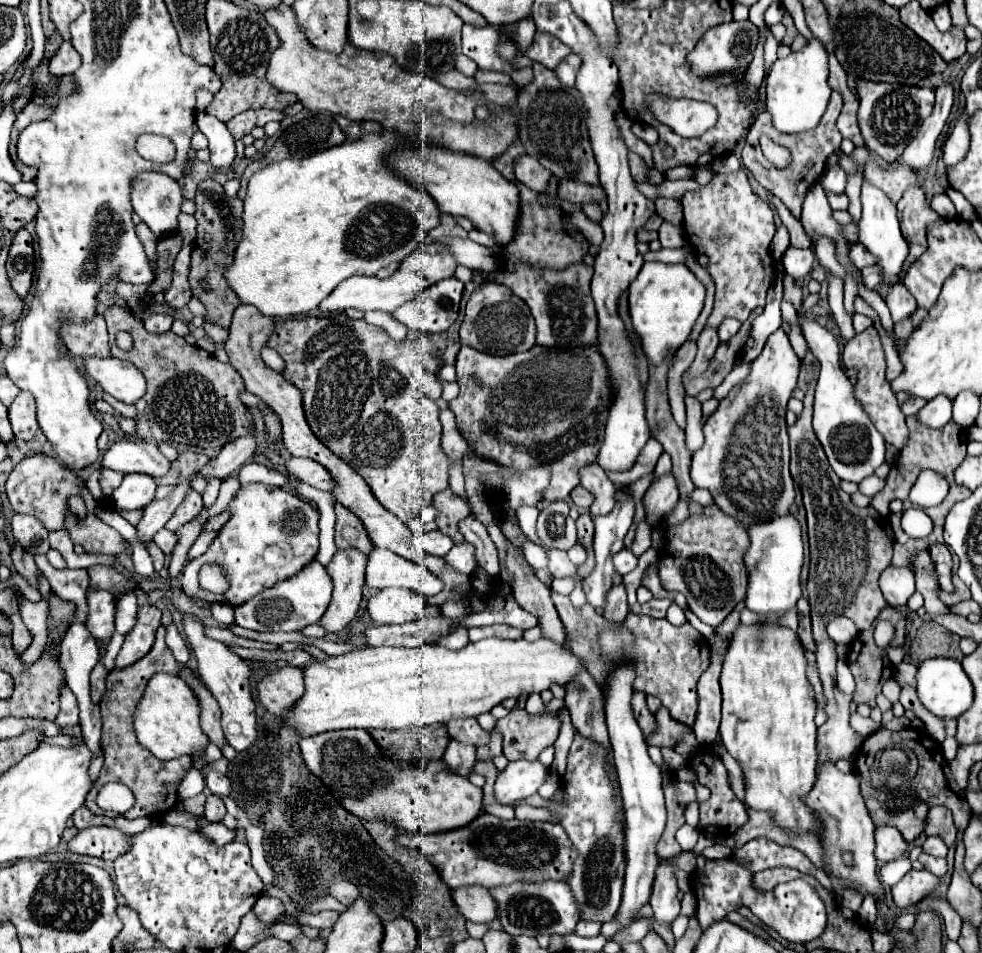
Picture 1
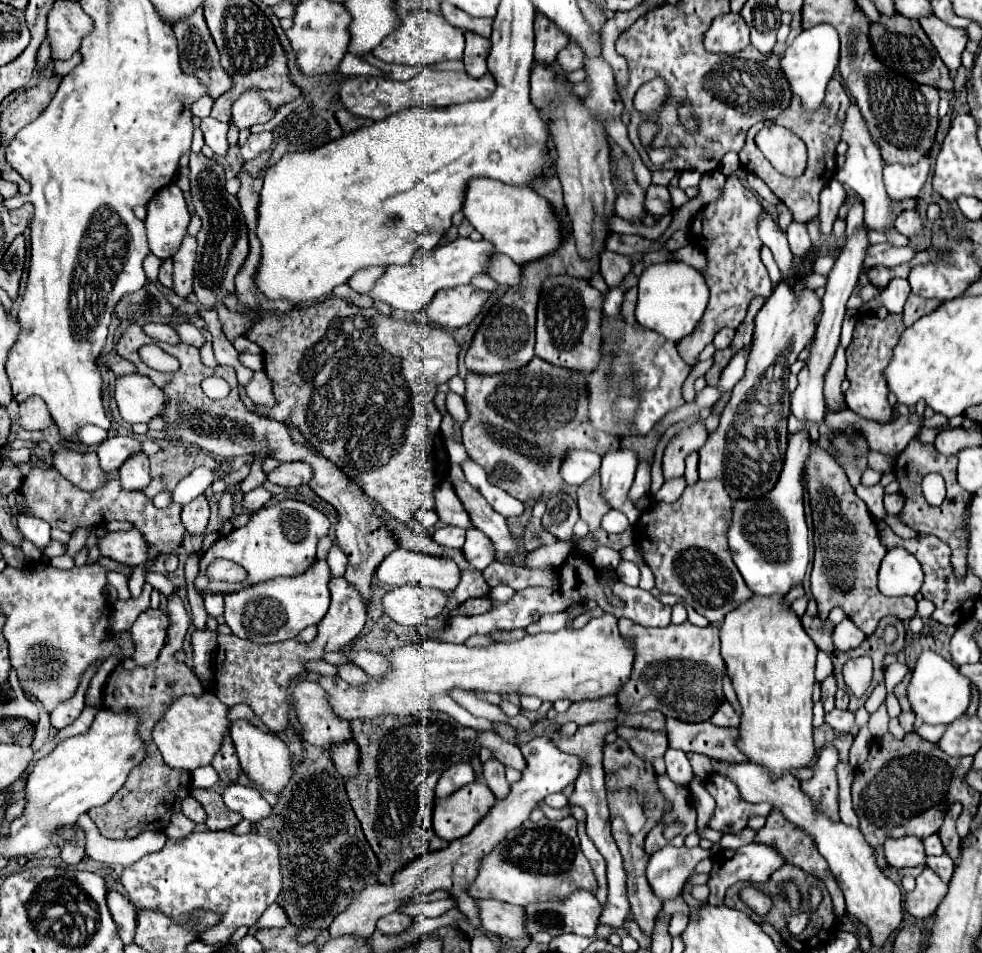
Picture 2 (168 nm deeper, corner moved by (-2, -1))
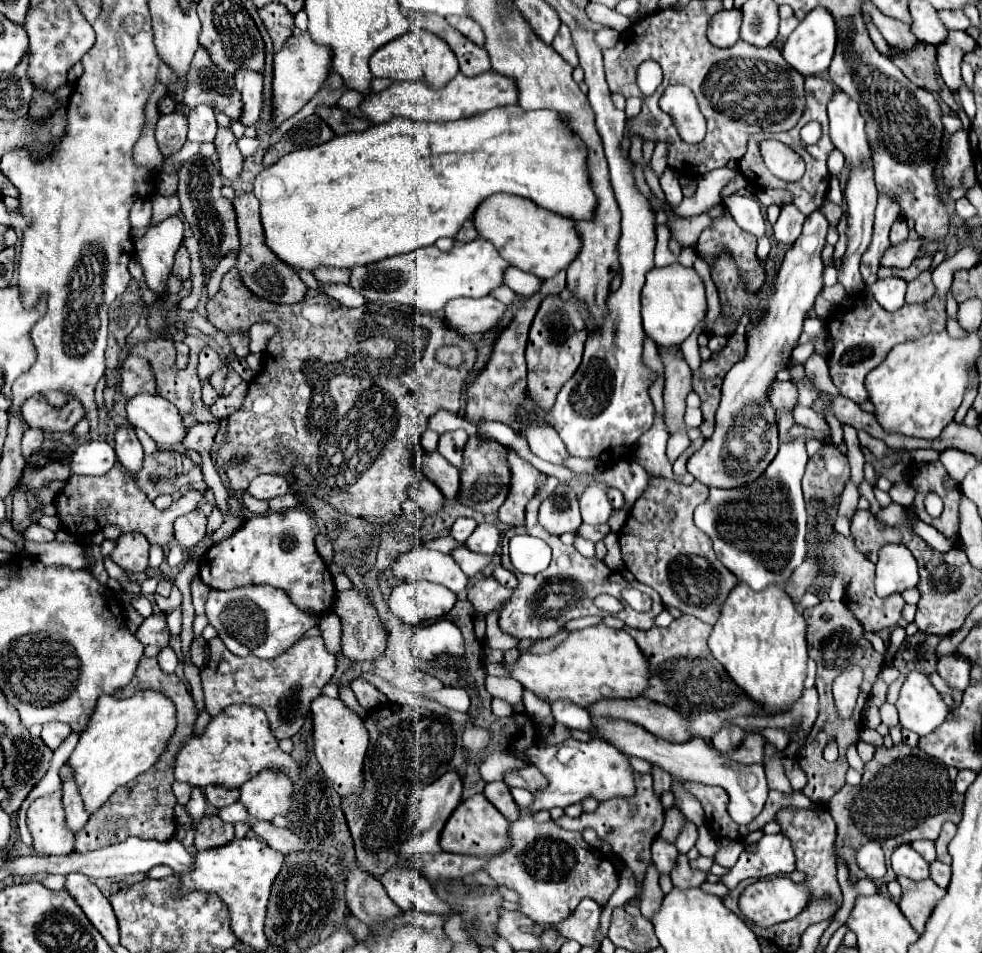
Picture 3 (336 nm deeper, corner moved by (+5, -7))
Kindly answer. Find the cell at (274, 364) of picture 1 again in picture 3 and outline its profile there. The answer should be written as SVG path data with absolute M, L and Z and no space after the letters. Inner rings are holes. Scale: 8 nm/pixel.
M255 323L249 329L251 353L263 353L269 339L277 333L277 327L271 323Z

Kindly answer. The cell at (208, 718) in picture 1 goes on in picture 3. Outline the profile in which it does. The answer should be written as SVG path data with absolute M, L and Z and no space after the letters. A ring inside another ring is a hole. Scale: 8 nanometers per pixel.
M205 787L203 793L205 793L207 801L209 801L213 807L217 807L217 809L239 801L239 791L235 791L235 789L227 791L227 789L221 789L221 787Z

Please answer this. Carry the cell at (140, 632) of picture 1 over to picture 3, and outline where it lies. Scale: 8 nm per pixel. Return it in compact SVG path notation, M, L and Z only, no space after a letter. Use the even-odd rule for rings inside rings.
M155 613L147 619L143 619L139 631L135 633L135 637L143 643L145 647L145 657L157 657L157 653L169 645L169 627L165 623L165 615L163 613Z

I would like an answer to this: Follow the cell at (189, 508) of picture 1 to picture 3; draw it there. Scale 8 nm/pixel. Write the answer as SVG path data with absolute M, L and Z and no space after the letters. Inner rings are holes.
M195 509L175 521L175 539L189 553L191 547L205 537L205 527L207 527L205 513Z

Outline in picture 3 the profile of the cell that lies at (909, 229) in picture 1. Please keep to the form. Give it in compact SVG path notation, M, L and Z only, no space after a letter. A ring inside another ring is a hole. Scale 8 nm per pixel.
M897 219L891 227L891 243L895 245L905 239L907 239L907 223L905 223L905 219Z

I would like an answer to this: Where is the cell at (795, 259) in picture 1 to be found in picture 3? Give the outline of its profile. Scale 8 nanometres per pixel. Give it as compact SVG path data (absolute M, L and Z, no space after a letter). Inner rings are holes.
M783 205L781 215L779 215L777 223L773 225L777 241L781 241L785 245L791 245L801 235L803 221L805 221L805 215L801 215L801 211L797 211L797 207Z

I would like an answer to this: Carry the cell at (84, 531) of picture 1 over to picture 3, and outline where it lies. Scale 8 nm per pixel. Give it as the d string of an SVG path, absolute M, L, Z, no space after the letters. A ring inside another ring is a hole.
M123 533L117 541L117 547L111 553L111 559L125 571L145 571L149 561L149 541L145 539L145 535Z

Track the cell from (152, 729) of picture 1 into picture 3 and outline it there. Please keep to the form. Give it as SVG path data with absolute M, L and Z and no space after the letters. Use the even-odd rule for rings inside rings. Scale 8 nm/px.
M231 705L209 721L205 735L191 735L187 739L175 761L175 779L201 789L205 789L207 785L239 789L243 783L265 769L277 769L285 773L293 783L297 783L299 763L291 755L281 751L277 739L269 729L265 711L253 705Z

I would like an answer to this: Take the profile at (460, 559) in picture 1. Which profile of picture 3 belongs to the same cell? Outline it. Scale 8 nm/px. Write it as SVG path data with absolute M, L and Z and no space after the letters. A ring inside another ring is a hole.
M481 523L467 539L467 549L483 555L493 555L499 545L499 539L501 539L501 533L493 523Z

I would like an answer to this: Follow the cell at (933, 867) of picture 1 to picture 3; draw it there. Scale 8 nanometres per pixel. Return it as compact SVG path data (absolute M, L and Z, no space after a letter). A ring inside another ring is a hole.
M933 861L931 863L931 879L939 885L939 887L947 887L949 879L951 879L951 867L941 863L941 861Z

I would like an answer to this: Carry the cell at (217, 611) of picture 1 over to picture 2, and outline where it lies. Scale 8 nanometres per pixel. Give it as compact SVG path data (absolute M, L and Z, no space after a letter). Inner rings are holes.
M206 595L204 597L204 605L206 605L206 611L212 617L220 617L224 613L224 599L222 599L222 595Z

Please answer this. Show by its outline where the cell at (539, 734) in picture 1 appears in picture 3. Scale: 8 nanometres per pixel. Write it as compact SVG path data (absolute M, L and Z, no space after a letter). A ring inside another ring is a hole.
M605 699L599 703L593 703L587 707L591 715L601 717L613 717L613 719L625 719L631 723L637 723L645 727L655 737L661 737L671 743L685 743L693 735L689 727L685 727L685 721L677 711L669 707L661 707L661 703L653 703L651 699Z

